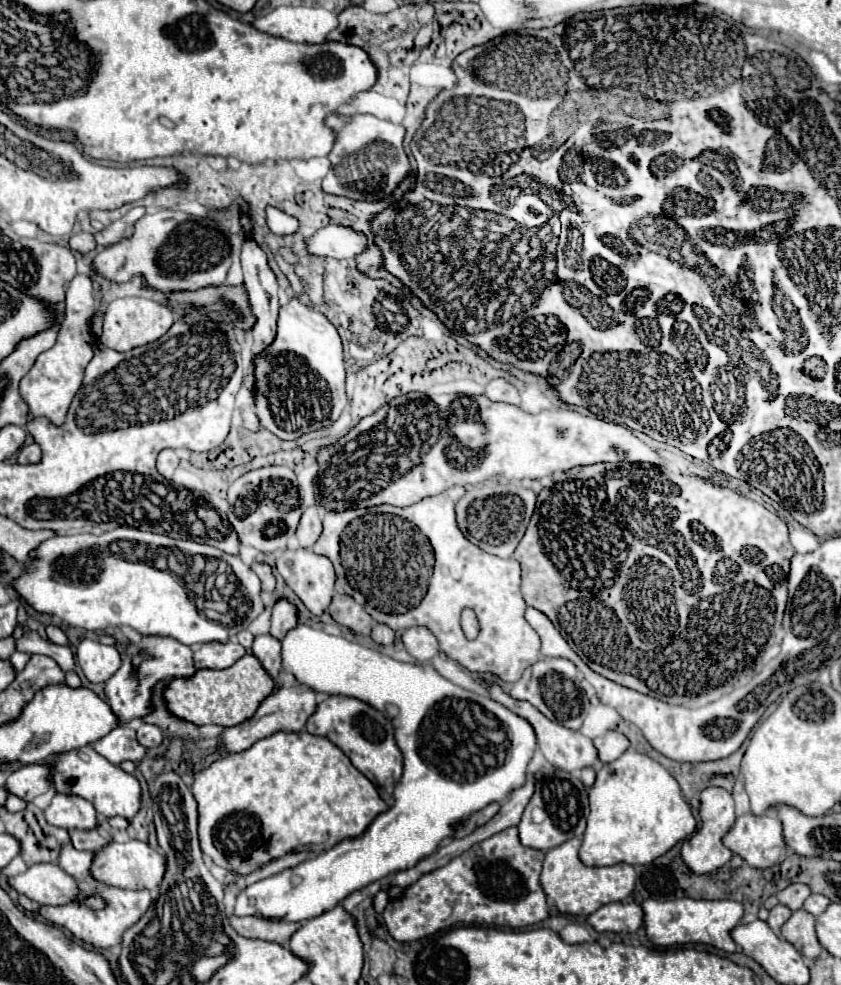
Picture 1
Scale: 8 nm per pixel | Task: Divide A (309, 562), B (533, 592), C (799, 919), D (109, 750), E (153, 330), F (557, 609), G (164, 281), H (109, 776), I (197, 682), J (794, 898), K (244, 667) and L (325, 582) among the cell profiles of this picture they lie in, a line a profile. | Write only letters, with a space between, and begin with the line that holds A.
A L
B F
C
D
E
G
H
I K
J

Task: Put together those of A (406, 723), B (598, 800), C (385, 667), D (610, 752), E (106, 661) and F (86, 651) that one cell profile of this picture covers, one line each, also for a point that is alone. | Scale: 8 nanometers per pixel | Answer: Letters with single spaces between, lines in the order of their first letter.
A C
B
D
E F

